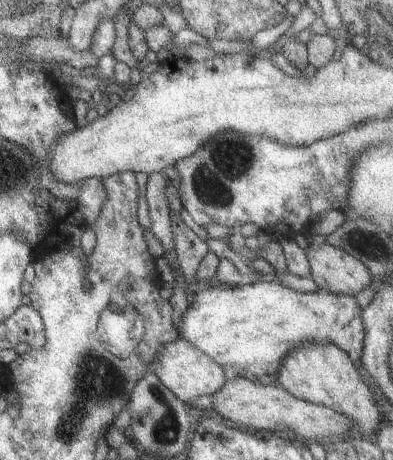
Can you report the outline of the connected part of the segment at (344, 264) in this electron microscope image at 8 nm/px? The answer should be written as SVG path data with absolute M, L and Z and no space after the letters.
M328 242L305 248L311 277L323 291L355 296L375 284L370 270L348 252Z

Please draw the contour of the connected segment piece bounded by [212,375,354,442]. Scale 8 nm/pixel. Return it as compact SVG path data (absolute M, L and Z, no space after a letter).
M236 376L226 381L226 384L212 394L213 410L222 418L246 428L256 430L292 430L303 438L310 438L310 442L318 441L324 436L340 436L345 432L352 432L352 420L344 414L338 414L327 406L314 404L292 396L278 384L262 385L243 376Z

